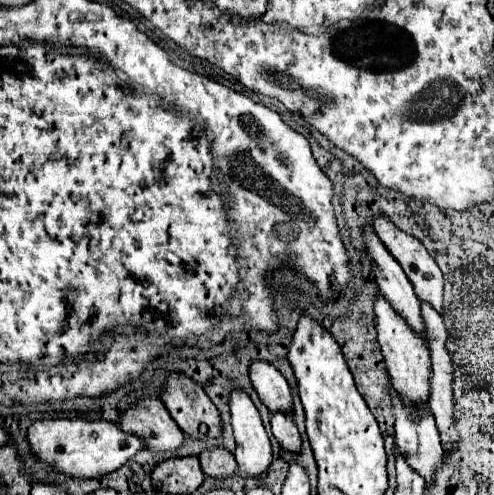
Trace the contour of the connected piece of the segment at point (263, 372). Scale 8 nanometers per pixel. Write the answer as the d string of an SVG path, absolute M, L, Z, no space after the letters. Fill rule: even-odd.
M254 359L250 365L252 385L270 411L292 411L292 395L284 375L268 361Z

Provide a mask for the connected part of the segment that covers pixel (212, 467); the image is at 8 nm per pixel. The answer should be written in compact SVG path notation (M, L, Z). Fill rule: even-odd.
M212 447L208 451L200 453L200 465L202 471L210 477L230 477L236 473L236 459L234 455L224 447Z

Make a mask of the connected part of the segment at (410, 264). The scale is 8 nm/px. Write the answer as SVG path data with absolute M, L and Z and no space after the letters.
M374 215L374 229L376 229L380 241L386 245L386 249L392 253L392 257L400 263L400 267L408 275L410 283L414 285L414 291L416 291L418 299L420 301L428 301L432 307L436 307L440 311L442 309L442 287L444 287L444 279L442 279L442 271L438 269L436 261L430 257L430 253L426 251L426 247L416 237L408 235L400 227L396 227L384 215Z

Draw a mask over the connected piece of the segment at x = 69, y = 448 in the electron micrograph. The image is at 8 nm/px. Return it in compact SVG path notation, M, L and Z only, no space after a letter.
M80 417L40 419L28 427L28 441L32 445L32 451L42 461L48 461L58 471L80 479L92 479L116 471L146 447L146 441L142 437L122 431L114 421L106 421L106 419L86 421Z

